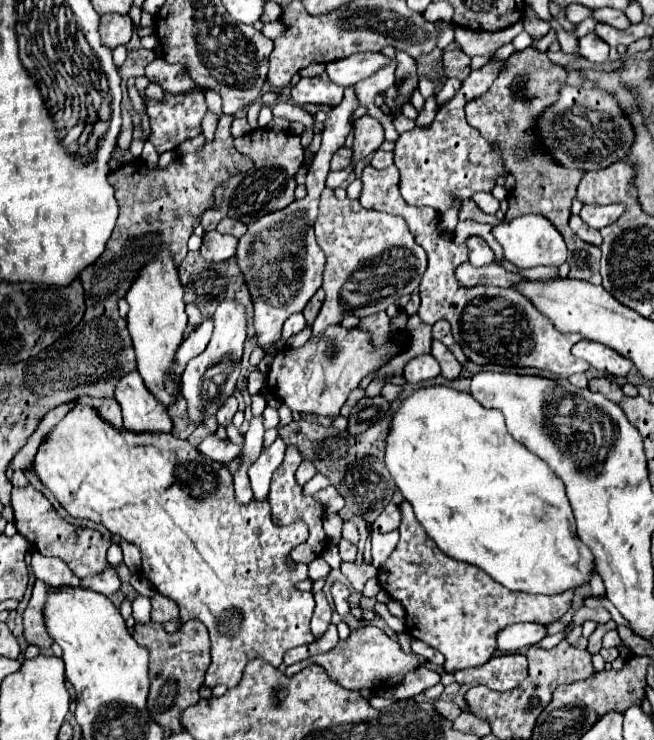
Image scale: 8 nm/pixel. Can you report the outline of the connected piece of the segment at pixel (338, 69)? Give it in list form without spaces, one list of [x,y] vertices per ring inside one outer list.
[[[355,53],[355,55],[349,55],[345,59],[325,65],[325,73],[329,75],[333,83],[347,87],[347,85],[355,85],[367,79],[385,63],[389,63],[389,59],[383,57],[381,53]]]

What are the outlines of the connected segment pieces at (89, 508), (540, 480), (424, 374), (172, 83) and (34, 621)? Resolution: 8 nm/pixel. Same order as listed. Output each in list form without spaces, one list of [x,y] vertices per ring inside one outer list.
[[[77,405],[51,429],[33,465],[41,483],[49,487],[71,517],[101,523],[111,533],[141,549],[141,575],[153,583],[157,593],[175,601],[179,607],[179,621],[167,621],[163,625],[167,633],[177,631],[179,625],[191,619],[205,623],[213,645],[207,687],[235,687],[243,677],[247,661],[261,657],[273,667],[279,667],[287,649],[315,641],[309,629],[315,609],[313,593],[295,587],[295,583],[309,579],[307,565],[295,563],[295,567],[289,567],[287,563],[289,551],[309,537],[309,527],[303,521],[287,527],[273,525],[267,499],[251,499],[247,505],[237,503],[233,475],[227,465],[203,457],[189,441],[173,435],[133,435],[125,429],[117,431],[103,419],[97,419],[91,407]]]
[[[423,387],[423,389],[415,391],[409,399],[405,399],[401,403],[399,411],[395,413],[393,427],[391,427],[391,433],[389,433],[389,439],[387,439],[385,463],[387,463],[387,469],[389,469],[391,477],[395,479],[397,487],[399,487],[399,491],[413,505],[415,515],[423,523],[423,529],[427,531],[427,535],[451,559],[475,565],[475,567],[483,569],[493,581],[501,583],[503,587],[511,589],[511,591],[523,591],[523,593],[559,595],[559,593],[565,593],[569,589],[577,589],[577,587],[581,587],[581,585],[591,581],[591,575],[595,571],[595,557],[593,557],[591,549],[587,545],[583,545],[583,541],[577,537],[575,519],[573,519],[573,511],[571,511],[569,499],[565,495],[563,481],[549,469],[549,465],[543,459],[539,459],[537,455],[529,453],[529,450],[524,445],[515,441],[507,433],[505,419],[501,415],[501,411],[493,411],[493,409],[481,407],[469,393],[461,393],[461,391],[455,391],[455,389],[449,389],[449,387]]]
[[[421,355],[405,365],[405,379],[409,383],[421,383],[431,381],[439,375],[439,363],[433,359],[433,355]]]
[[[155,59],[151,65],[147,65],[145,73],[151,83],[159,85],[171,95],[181,95],[197,89],[197,83],[187,75],[187,69],[179,63],[171,65],[165,59]]]
[[[35,581],[33,585],[33,593],[29,599],[29,605],[23,613],[23,637],[29,645],[39,645],[39,647],[51,647],[53,639],[47,633],[45,627],[45,617],[43,617],[43,609],[45,609],[45,601],[47,595],[53,591],[55,587],[43,583],[43,581]]]

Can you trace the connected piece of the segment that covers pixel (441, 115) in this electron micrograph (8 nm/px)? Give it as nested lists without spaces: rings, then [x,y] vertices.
[[[491,59],[483,67],[469,73],[469,77],[461,83],[461,89],[453,99],[441,105],[435,121],[429,129],[415,127],[399,137],[395,143],[395,167],[401,173],[401,195],[409,205],[429,205],[439,213],[445,213],[451,207],[451,197],[457,195],[461,199],[469,199],[477,191],[491,191],[495,187],[497,177],[507,175],[497,145],[485,141],[477,129],[467,123],[465,105],[481,97],[491,83],[497,79],[499,71],[505,67],[505,61]]]

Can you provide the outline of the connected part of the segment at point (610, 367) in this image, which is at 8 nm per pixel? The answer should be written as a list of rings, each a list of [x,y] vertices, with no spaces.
[[[581,341],[573,345],[573,355],[585,359],[593,369],[605,371],[613,377],[627,377],[627,373],[633,367],[631,359],[617,355],[617,351],[613,351],[611,347],[605,347],[603,343],[595,341]]]

